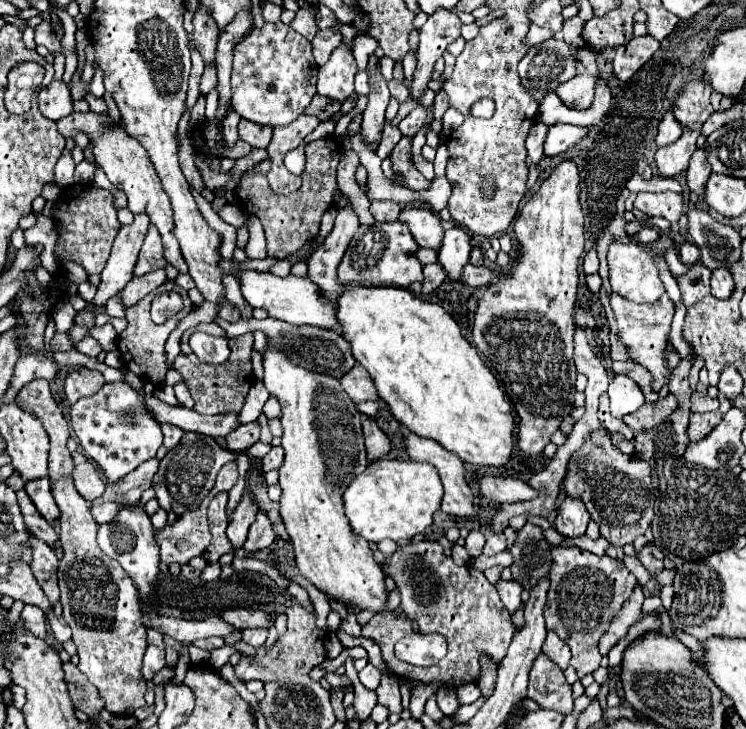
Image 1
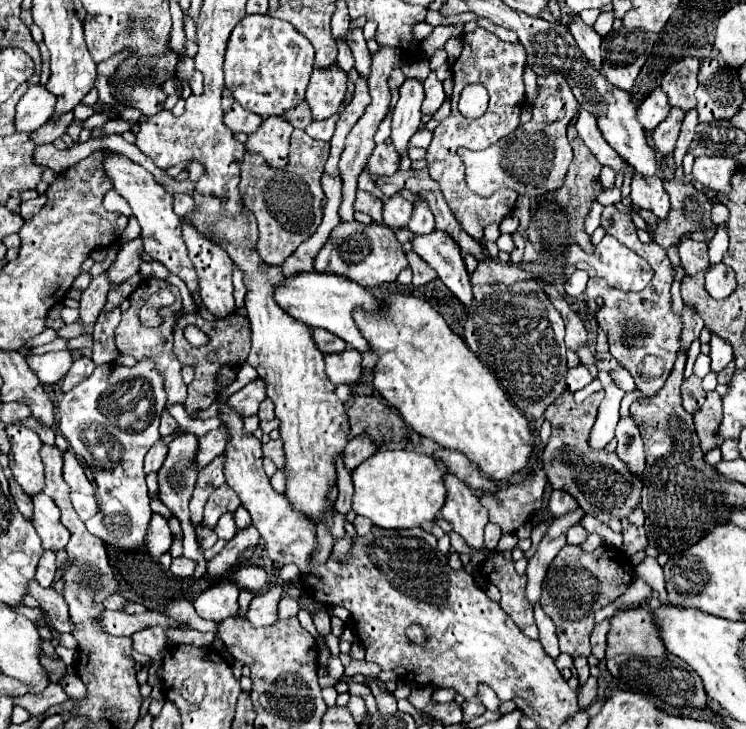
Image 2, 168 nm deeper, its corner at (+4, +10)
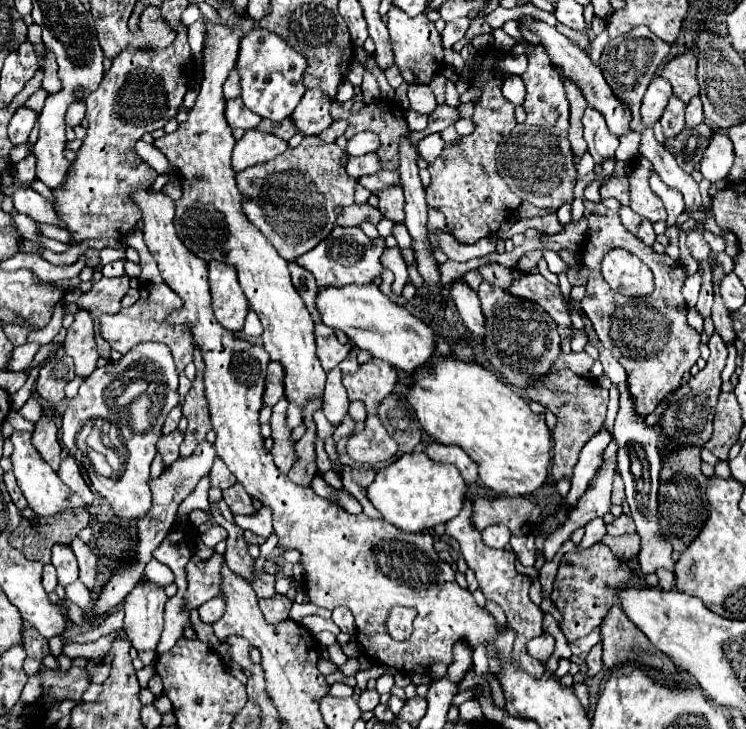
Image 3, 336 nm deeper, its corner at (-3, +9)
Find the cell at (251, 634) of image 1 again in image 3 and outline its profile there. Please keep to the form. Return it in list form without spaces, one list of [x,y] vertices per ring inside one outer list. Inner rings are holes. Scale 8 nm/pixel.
[[[273,595],[269,599],[259,599],[259,607],[261,607],[267,623],[279,623],[279,621],[287,619],[291,601],[285,595]]]

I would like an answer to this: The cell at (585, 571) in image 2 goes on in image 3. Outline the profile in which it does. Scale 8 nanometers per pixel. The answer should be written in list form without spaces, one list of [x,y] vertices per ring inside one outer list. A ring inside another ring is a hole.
[[[597,543],[581,553],[565,553],[559,565],[559,573],[555,579],[555,589],[551,593],[551,601],[563,615],[561,631],[569,641],[589,635],[595,627],[601,625],[603,613],[615,603],[615,593],[631,583],[629,563],[617,559],[609,547]]]

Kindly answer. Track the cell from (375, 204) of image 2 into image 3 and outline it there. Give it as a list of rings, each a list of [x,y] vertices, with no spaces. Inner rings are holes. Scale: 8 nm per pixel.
[[[363,203],[363,205],[351,205],[351,207],[345,207],[343,213],[337,217],[337,225],[339,227],[359,227],[363,221],[369,221],[373,225],[377,225],[381,221],[381,213],[379,209],[371,207],[369,203]]]

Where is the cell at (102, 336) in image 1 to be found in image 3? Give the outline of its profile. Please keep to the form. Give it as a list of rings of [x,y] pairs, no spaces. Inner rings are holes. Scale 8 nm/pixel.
[[[61,299],[57,303],[51,321],[45,328],[29,333],[27,336],[27,342],[34,342],[43,346],[54,339],[62,328],[63,309],[61,303],[63,302],[64,300]]]

